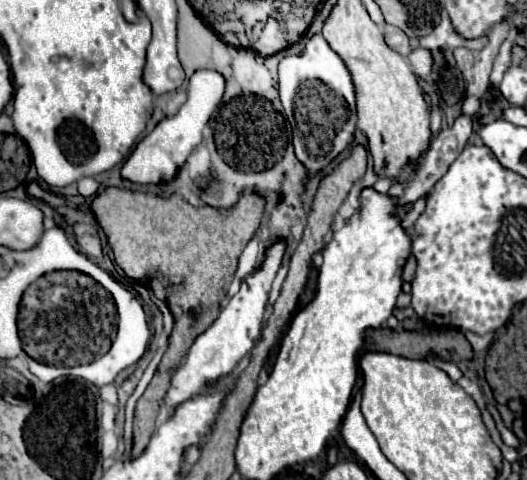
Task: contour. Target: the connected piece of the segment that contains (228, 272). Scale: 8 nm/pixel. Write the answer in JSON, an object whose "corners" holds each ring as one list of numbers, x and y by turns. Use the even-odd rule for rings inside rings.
{"corners":[[115,186,105,188,91,200,91,212,107,236,115,264,129,280,143,282,151,288,159,300,167,302,169,310,181,310,181,316,173,324,171,350,167,348,163,354,151,384,135,406,131,458,137,458,151,440,161,400,169,388,173,370,181,364,181,356,185,356,195,338,217,318,217,308,233,280,237,260,261,224,263,208,265,198,255,192,241,192,237,204,229,210,213,206,195,208,181,194,163,198,151,192,131,192]]}

